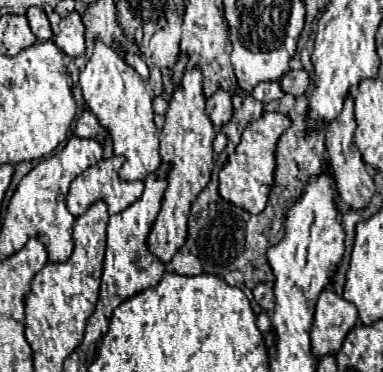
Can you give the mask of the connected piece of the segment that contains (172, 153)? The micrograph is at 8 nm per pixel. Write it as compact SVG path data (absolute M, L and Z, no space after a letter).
M193 67L185 73L181 87L173 93L169 109L165 113L165 125L161 131L161 159L173 163L169 173L169 185L163 197L161 213L153 223L149 233L147 245L151 253L155 253L161 261L169 263L177 249L185 243L187 237L187 217L191 203L197 195L205 189L214 167L213 139L215 139L215 125L205 113L205 95L203 95L203 73L199 67Z

